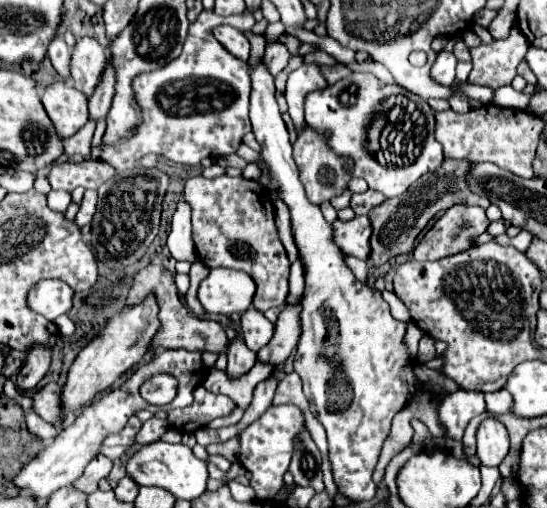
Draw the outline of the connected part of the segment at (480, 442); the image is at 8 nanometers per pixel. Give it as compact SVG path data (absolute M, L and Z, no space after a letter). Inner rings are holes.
M486 418L476 432L476 454L484 466L500 466L508 454L510 442L504 424L496 418Z

